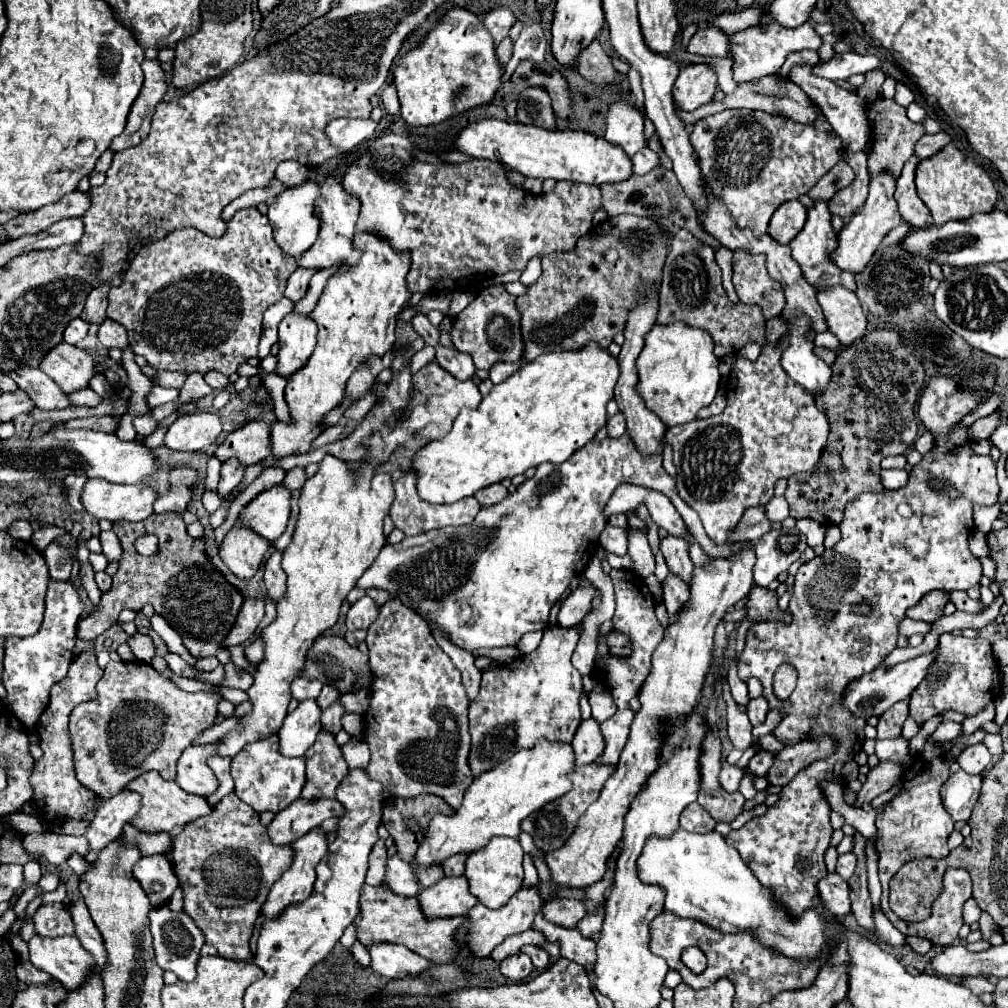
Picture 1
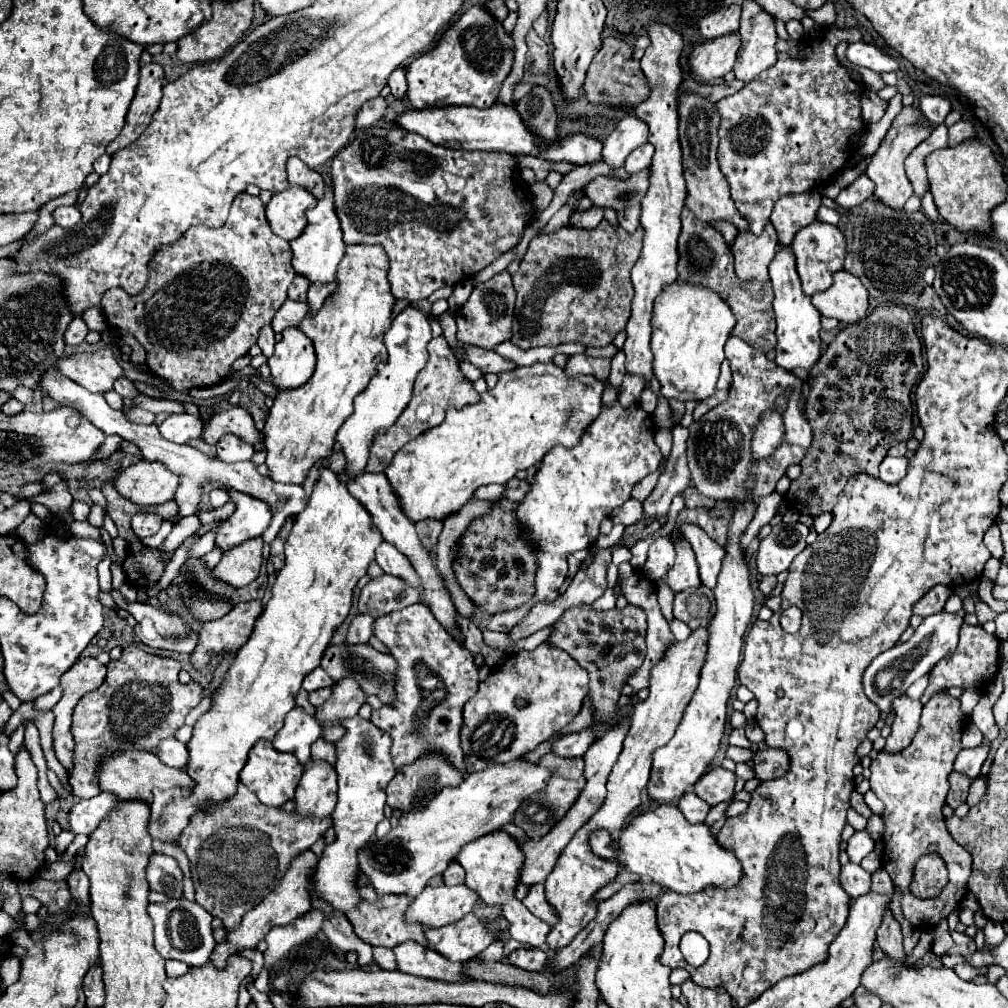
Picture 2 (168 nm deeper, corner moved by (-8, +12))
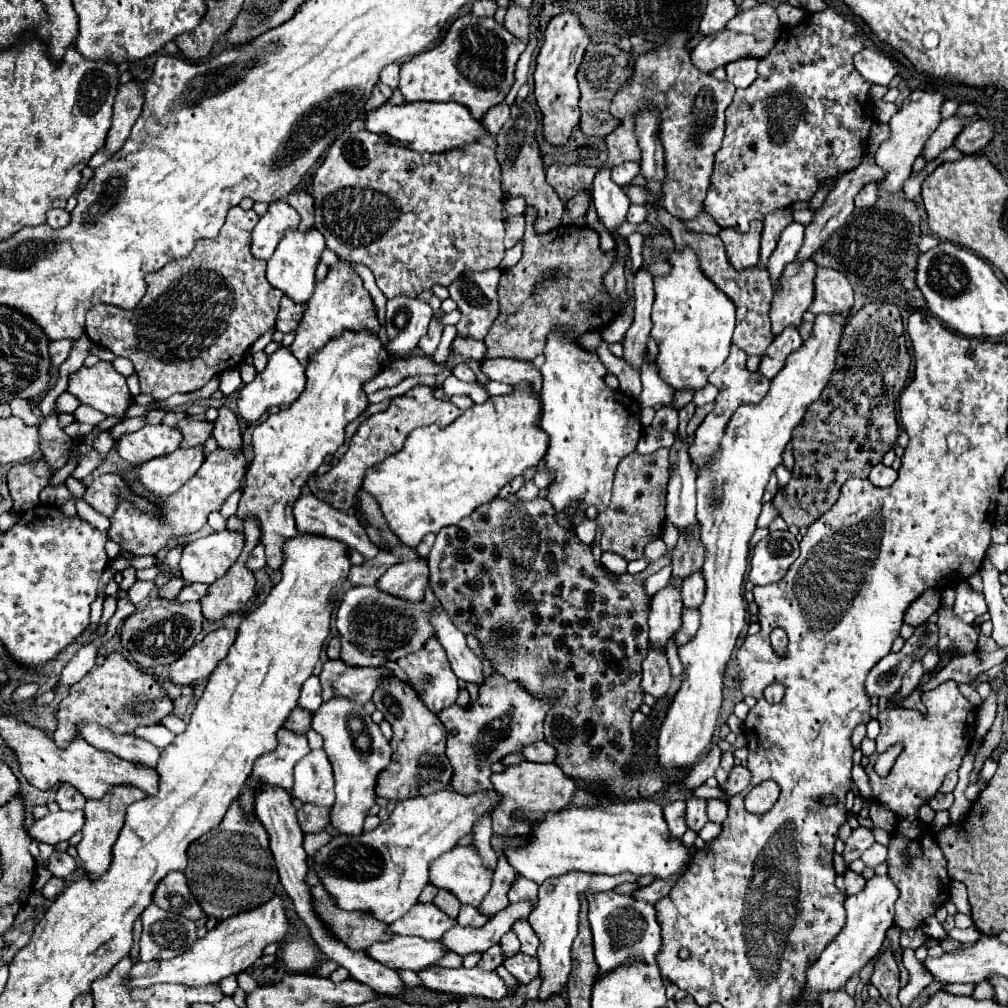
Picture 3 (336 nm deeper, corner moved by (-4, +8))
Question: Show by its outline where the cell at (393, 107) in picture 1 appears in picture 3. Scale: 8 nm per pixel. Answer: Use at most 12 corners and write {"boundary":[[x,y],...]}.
{"boundary":[[391,63],[381,71],[379,81],[397,89],[401,63]]}

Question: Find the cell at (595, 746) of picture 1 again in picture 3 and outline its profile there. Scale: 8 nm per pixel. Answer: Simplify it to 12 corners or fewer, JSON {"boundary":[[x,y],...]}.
{"boundary":[[545,741],[519,751],[525,761],[553,763],[555,749]]}

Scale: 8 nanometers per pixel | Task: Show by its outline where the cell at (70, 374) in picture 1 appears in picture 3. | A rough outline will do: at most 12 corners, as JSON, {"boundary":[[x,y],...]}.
{"boundary":[[109,361],[81,367],[69,393],[105,417],[125,417],[131,393]]}

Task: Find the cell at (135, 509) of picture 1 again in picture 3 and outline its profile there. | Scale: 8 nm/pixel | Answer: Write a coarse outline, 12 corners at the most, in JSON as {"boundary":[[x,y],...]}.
{"boundary":[[203,447],[139,465],[147,491],[171,495],[199,471]]}

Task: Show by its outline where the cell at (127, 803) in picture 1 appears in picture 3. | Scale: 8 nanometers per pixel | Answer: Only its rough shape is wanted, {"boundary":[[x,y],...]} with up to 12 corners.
{"boundary":[[57,811],[35,819],[27,835],[57,845],[83,827],[83,811]]}

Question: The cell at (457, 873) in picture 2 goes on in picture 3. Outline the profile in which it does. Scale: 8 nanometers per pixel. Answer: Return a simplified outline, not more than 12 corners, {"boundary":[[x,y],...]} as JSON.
{"boundary":[[439,891],[433,903],[457,919],[461,903],[449,891]]}

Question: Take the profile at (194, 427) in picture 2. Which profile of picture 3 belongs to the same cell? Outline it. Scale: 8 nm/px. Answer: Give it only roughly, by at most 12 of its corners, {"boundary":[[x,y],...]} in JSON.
{"boundary":[[145,425],[121,435],[117,453],[141,465],[179,449],[181,433]]}

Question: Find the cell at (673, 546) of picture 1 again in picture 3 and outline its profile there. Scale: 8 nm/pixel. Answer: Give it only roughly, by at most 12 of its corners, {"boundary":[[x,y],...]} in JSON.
{"boundary":[[681,587],[653,595],[651,649],[665,651],[681,627]]}

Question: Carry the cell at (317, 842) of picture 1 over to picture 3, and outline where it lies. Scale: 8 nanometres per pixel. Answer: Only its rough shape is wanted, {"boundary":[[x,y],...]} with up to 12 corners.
{"boundary":[[283,899],[223,919],[185,955],[135,963],[129,989],[203,987],[287,933]]}

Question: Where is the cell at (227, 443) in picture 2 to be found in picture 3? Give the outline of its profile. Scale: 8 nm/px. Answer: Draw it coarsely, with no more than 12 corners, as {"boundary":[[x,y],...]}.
{"boundary":[[219,409],[213,437],[221,449],[241,449],[239,419],[231,409]]}

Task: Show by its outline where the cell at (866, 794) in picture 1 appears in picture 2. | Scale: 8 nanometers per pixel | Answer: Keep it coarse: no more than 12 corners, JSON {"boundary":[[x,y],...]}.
{"boundary":[[893,701],[895,719],[885,751],[909,747],[917,733],[921,701]]}

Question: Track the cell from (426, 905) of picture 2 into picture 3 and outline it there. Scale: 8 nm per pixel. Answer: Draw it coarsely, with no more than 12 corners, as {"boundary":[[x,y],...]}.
{"boundary":[[417,903],[387,931],[437,941],[455,923],[433,903]]}

